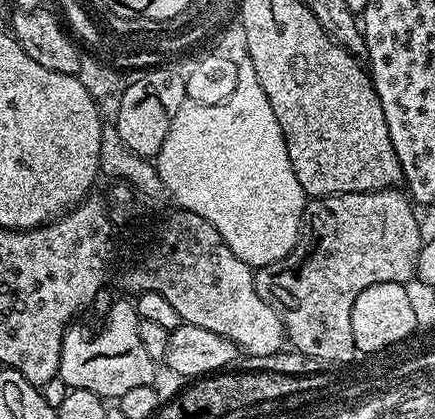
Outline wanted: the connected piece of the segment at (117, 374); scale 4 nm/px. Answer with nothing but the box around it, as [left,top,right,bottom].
[58,300,156,399]

